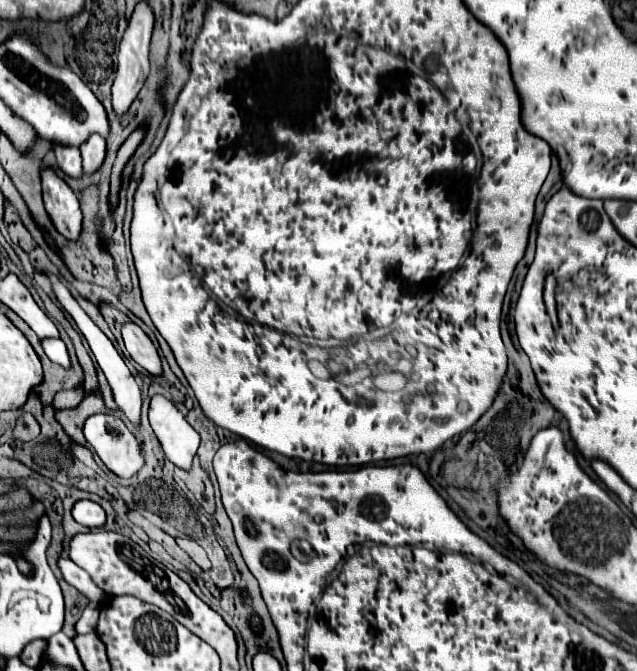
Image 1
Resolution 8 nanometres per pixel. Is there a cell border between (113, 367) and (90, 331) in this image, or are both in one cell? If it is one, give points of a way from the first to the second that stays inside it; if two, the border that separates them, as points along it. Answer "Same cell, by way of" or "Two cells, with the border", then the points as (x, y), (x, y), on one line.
Same cell, by way of (101, 349)

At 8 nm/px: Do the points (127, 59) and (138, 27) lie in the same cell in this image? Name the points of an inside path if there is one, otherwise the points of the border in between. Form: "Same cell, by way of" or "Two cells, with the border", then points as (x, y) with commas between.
Same cell, by way of (127, 50)

